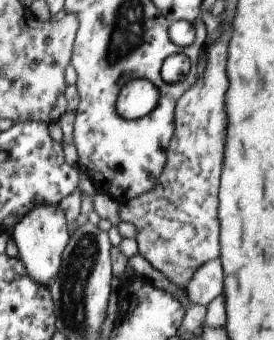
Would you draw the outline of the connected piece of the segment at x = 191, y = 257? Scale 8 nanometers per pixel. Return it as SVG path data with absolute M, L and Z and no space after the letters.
M231 27L224 29L224 35L205 47L206 69L202 78L198 79L190 89L184 91L174 109L174 135L166 153L166 165L160 173L156 185L130 199L129 203L120 204L119 215L123 222L130 222L136 227L136 243L139 255L148 260L148 263L162 273L168 280L180 289L185 290L194 273L208 261L218 259L220 255L220 225L218 225L218 181L222 171L222 159L224 159L224 139L226 139L226 91L228 91L227 48L231 37Z

